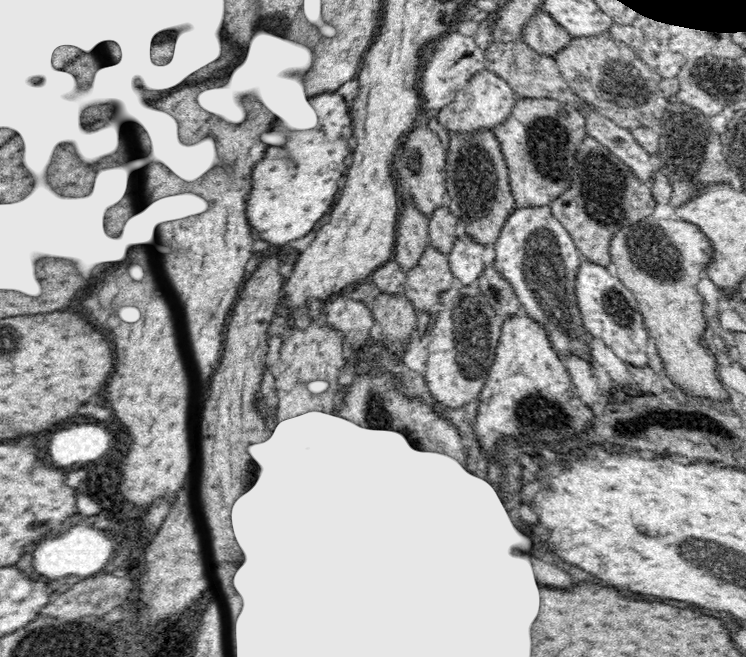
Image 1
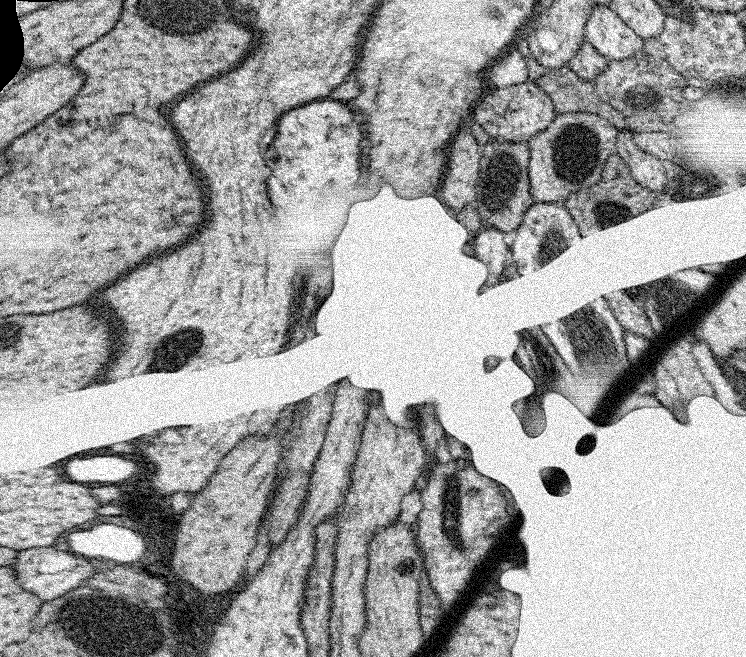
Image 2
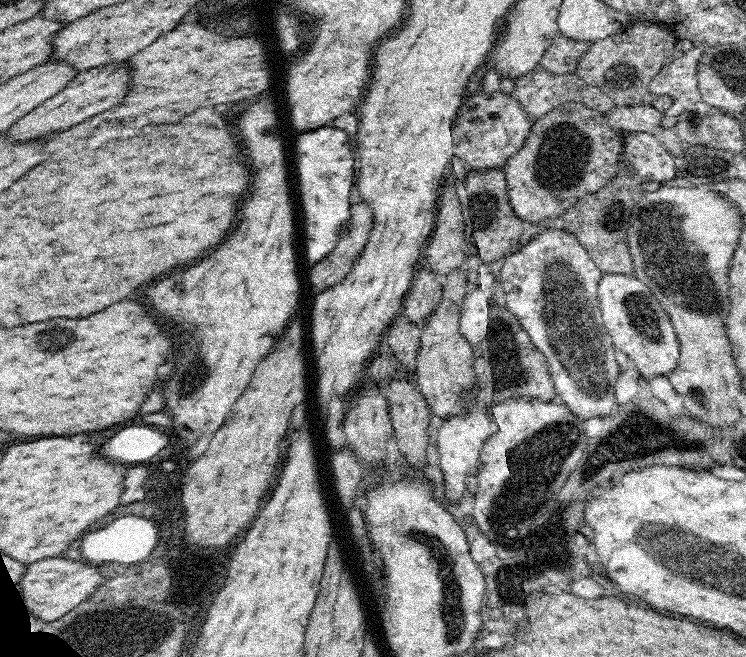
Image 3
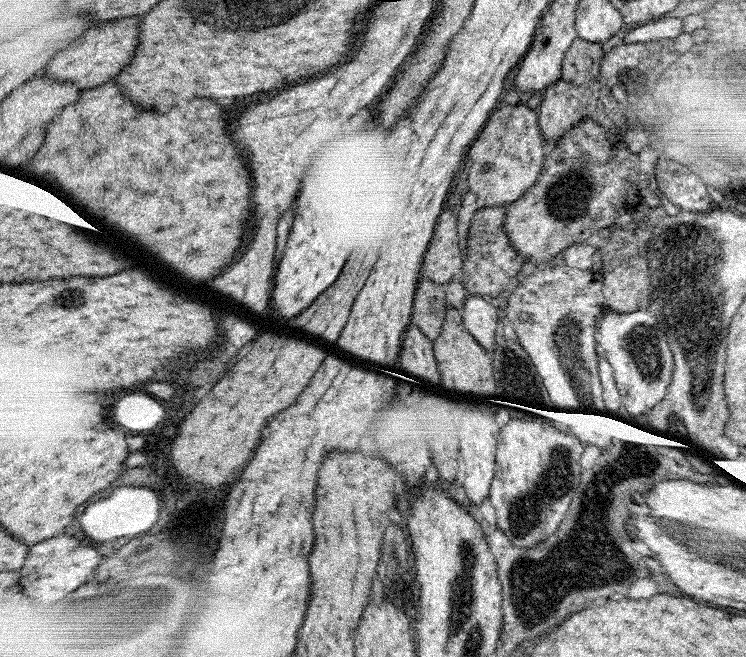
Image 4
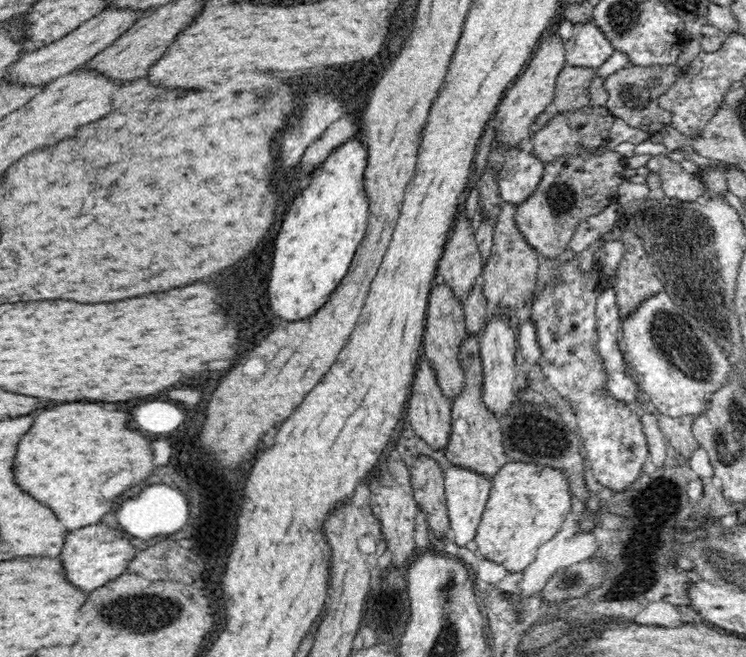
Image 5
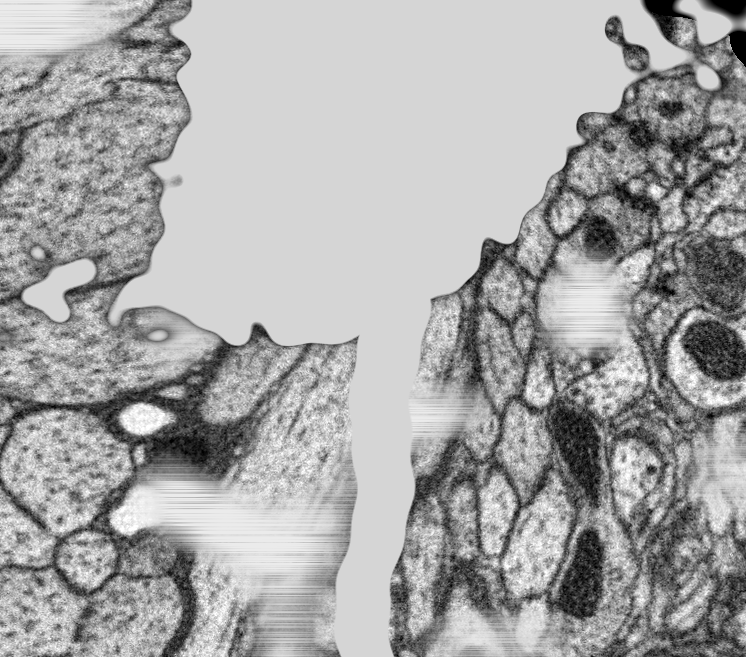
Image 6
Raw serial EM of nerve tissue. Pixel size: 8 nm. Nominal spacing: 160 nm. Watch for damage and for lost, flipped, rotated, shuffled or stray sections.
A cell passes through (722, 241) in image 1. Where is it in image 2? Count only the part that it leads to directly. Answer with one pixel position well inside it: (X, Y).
(724, 316)

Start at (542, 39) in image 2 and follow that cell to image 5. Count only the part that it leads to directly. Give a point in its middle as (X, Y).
(534, 90)

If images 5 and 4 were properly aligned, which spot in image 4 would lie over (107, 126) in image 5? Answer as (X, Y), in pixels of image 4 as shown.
(102, 124)

